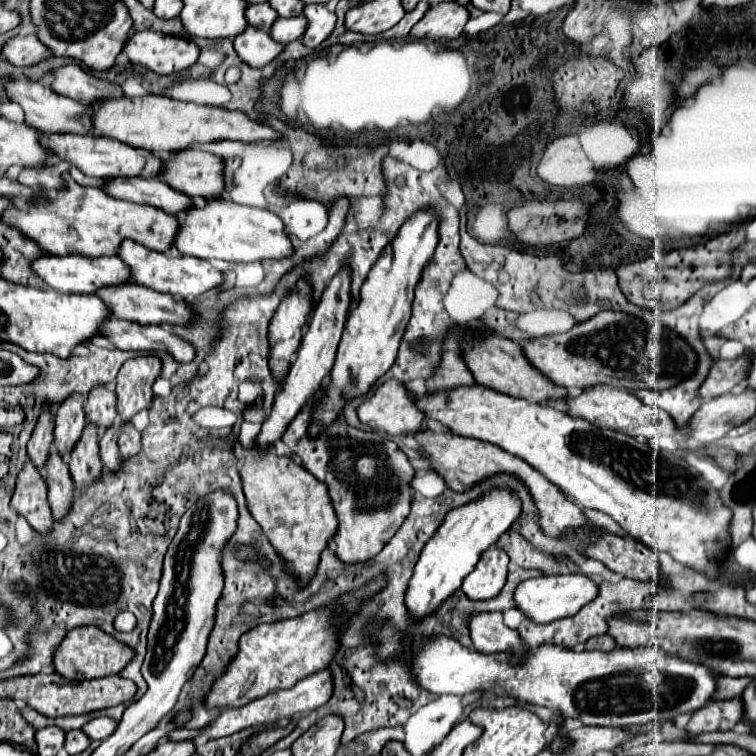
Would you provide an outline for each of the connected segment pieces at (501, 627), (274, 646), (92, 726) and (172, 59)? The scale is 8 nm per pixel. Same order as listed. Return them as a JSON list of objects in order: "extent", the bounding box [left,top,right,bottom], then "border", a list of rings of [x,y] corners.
[{"extent":[468,613,524,655],"border":[[[472,613],[468,615],[468,629],[474,647],[482,653],[510,651],[520,655],[524,651],[518,631],[506,627],[500,613]]]},{"extent":[204,611,338,709],"border":[[[310,611],[296,619],[256,625],[240,637],[236,657],[204,695],[204,705],[206,709],[242,707],[270,691],[290,689],[306,675],[326,669],[336,649],[338,641],[330,621],[330,611]]]},{"extent":[82,717,116,741],"border":[[[96,717],[96,719],[88,721],[82,729],[86,731],[86,735],[90,739],[104,741],[106,737],[110,737],[116,731],[116,721],[112,717]]]},{"extent":[124,29,200,75],"border":[[[146,29],[136,31],[126,41],[124,53],[134,65],[152,69],[158,75],[170,75],[194,65],[200,51],[192,39],[172,37]]]}]

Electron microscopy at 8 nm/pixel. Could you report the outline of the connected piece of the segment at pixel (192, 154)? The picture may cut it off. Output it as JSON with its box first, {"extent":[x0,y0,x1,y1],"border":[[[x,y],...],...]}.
{"extent":[158,149,222,199],"border":[[[180,149],[162,161],[162,173],[158,173],[172,189],[182,191],[194,199],[208,199],[222,191],[222,159],[218,155]]]}

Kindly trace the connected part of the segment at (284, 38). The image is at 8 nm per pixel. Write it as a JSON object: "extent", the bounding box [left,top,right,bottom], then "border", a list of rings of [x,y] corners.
{"extent":[270,15,306,43],"border":[[[298,15],[298,17],[290,17],[290,19],[284,19],[284,17],[278,17],[272,27],[270,27],[270,37],[274,37],[278,43],[290,43],[290,41],[296,41],[302,37],[302,33],[306,31],[306,17],[304,15]]]}

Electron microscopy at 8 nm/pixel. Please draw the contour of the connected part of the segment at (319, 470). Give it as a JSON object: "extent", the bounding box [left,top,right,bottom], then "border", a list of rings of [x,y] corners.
{"extent":[282,385,414,563],"border":[[[324,385],[298,411],[298,415],[286,427],[282,441],[302,461],[304,469],[328,485],[334,511],[338,515],[338,531],[334,535],[336,555],[344,563],[358,563],[380,553],[406,519],[412,499],[410,479],[414,477],[414,469],[386,433],[360,431],[350,427],[342,417],[330,423],[326,431],[310,437],[308,429],[316,407],[322,403],[322,391]]]}

